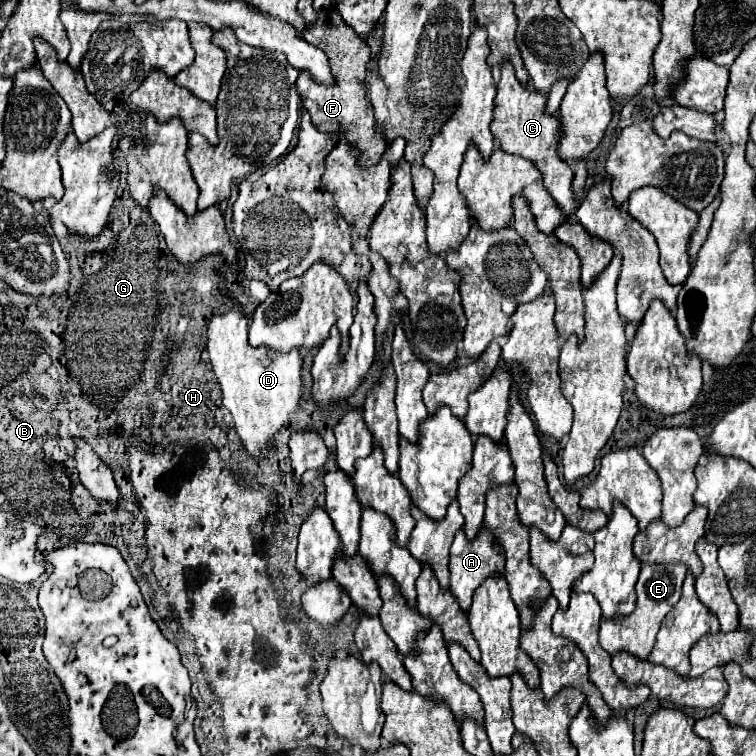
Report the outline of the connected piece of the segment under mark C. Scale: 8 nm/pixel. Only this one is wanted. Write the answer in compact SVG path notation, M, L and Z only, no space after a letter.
M504 62L504 66L500 66L496 110L494 110L494 120L490 124L490 130L504 152L524 156L538 166L538 170L544 174L546 190L552 194L552 198L558 202L564 214L572 218L576 212L576 202L572 194L572 168L556 154L556 134L560 134L558 130L560 114L546 112L546 98L548 94L540 94L540 90L520 84L520 80L514 76L512 64Z

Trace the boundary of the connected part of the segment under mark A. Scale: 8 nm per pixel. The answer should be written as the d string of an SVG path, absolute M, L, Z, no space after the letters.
M480 528L480 534L476 534L474 542L468 542L464 530L456 532L454 544L450 548L450 590L458 598L458 604L462 610L468 610L472 604L474 590L494 574L504 574L504 554L500 554L500 546L492 542L492 534L488 530Z

